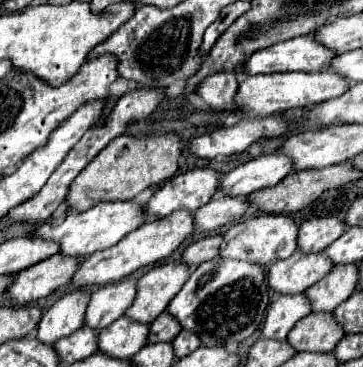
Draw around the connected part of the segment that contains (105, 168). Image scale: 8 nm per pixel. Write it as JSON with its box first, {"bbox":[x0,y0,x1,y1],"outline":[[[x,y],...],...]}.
{"bbox":[67,134,181,212],"outline":[[[167,134],[167,136],[119,136],[115,138],[107,148],[103,148],[97,158],[91,162],[91,166],[87,166],[87,170],[83,170],[83,174],[79,174],[75,178],[75,182],[71,182],[71,190],[67,192],[67,206],[83,212],[89,206],[95,206],[97,202],[105,202],[105,200],[133,200],[139,192],[143,192],[147,186],[157,186],[161,182],[165,182],[167,178],[171,178],[177,172],[177,162],[181,156],[181,142],[175,134]]]}

